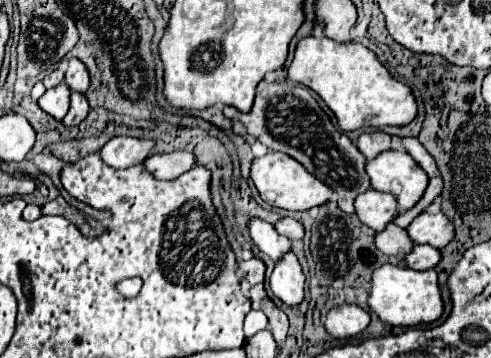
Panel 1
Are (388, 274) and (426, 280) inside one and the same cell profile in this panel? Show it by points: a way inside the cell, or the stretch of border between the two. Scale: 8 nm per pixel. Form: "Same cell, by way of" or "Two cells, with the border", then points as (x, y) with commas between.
Same cell, by way of (406, 275)

